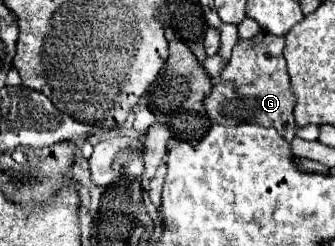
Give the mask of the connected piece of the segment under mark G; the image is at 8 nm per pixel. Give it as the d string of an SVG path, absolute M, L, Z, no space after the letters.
M261 33L251 39L243 39L233 47L231 61L221 73L221 81L213 87L211 95L205 99L205 109L213 123L219 125L241 125L253 123L263 127L273 127L287 141L295 137L295 93L291 89L291 79L287 75L283 57L285 39Z

